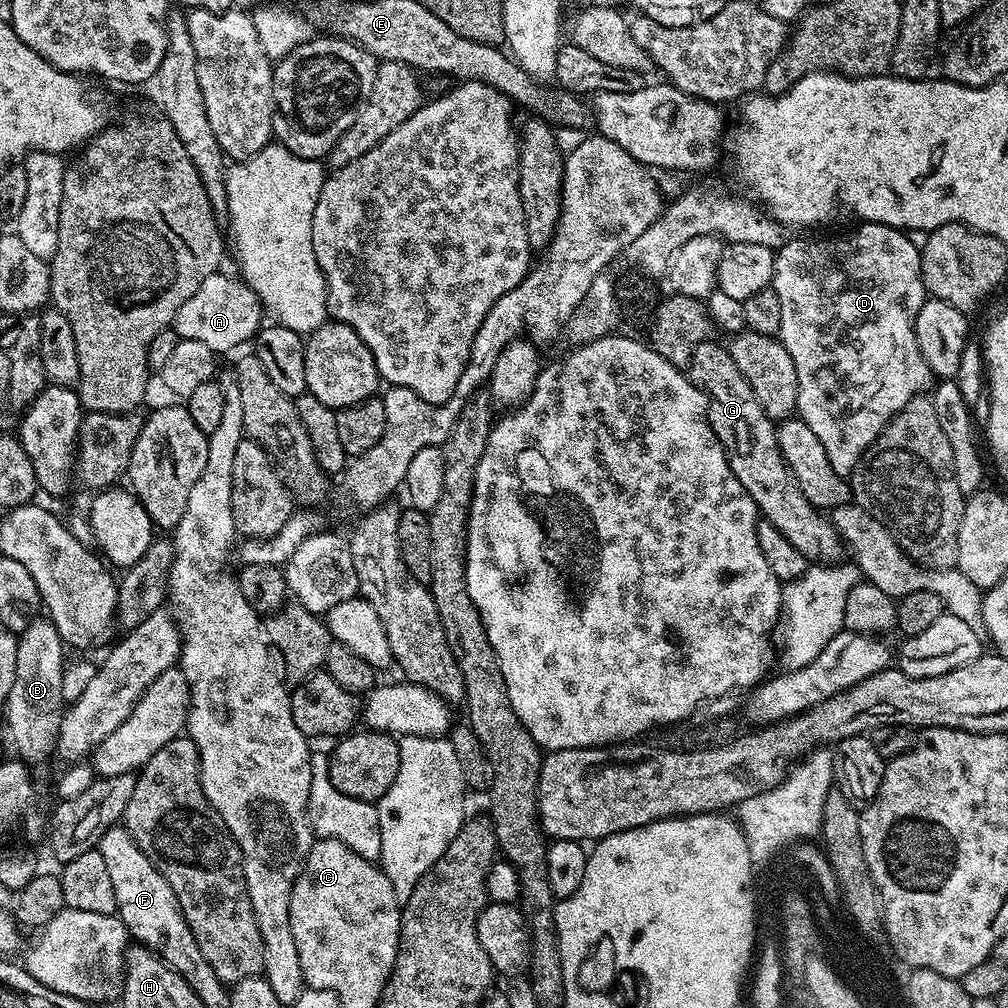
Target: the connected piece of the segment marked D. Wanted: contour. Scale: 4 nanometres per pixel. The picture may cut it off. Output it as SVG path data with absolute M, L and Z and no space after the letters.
M865 224L853 227L849 236L828 236L825 240L788 240L781 243L775 253L774 274L770 287L778 294L778 303L782 306L782 326L779 339L786 346L790 358L794 358L794 370L798 370L798 402L796 411L799 419L814 430L818 442L826 446L826 458L830 466L834 466L834 474L845 478L851 477L852 469L860 461L864 451L878 438L878 434L917 394L924 394L933 387L934 377L930 366L926 366L926 358L922 358L922 350L918 350L916 337L916 319L918 310L922 310L926 293L920 269L920 249L910 242L908 232L899 228L891 228L885 224Z

